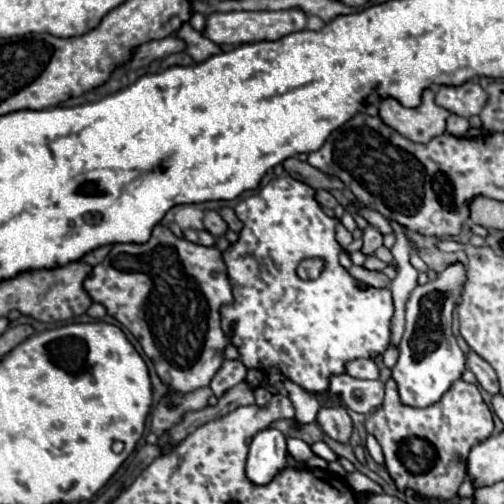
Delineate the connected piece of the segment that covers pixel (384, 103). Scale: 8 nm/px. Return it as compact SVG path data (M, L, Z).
M425 90L417 108L405 108L395 98L383 98L379 102L379 118L401 136L411 142L429 142L445 134L445 122L449 112L435 104L435 92Z

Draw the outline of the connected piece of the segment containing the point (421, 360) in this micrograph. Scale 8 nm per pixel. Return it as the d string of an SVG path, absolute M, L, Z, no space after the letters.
M453 264L435 280L417 286L411 292L405 310L405 334L399 344L399 358L393 366L393 378L399 386L401 402L415 408L425 408L441 400L441 396L461 378L465 370L463 352L451 332L451 314L465 282L465 268Z

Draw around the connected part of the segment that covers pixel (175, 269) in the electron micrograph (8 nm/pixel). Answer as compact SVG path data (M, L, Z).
M157 224L145 244L115 244L111 254L93 268L93 276L85 280L85 290L93 302L103 304L141 342L143 352L155 364L157 376L171 392L187 394L205 388L219 372L225 360L225 348L231 344L231 336L221 328L219 308L233 304L233 294L223 256L217 248L191 244L185 238L177 238L167 226Z

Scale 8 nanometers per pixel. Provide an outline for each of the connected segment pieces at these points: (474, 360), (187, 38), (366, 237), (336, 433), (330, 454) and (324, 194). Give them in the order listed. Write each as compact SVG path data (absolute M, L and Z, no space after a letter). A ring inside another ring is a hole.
M469 350L469 352L465 354L465 360L467 360L467 368L477 376L479 384L481 384L489 394L497 394L497 392L499 392L499 384L497 384L495 370L493 370L481 356L477 356L473 350Z
M183 22L183 26L175 32L177 38L181 38L185 42L185 52L195 60L195 62L203 62L213 54L221 52L221 46L217 46L215 42L207 40L201 32L193 30L189 22Z
M367 226L365 232L363 232L363 248L361 248L361 252L363 252L365 256L373 256L375 250L377 250L381 244L383 244L381 232L375 232L375 228Z
M345 406L321 408L319 414L317 414L317 422L319 422L321 428L327 432L327 436L331 436L333 440L349 442L353 424L351 424L351 418L349 418Z
M315 442L315 444L311 444L311 448L313 448L313 452L315 452L317 456L321 456L321 458L327 460L327 462L337 460L337 454L335 454L325 442Z
M317 190L315 200L319 202L319 206L321 206L323 210L333 210L333 208L337 206L337 200L335 200L327 190Z

